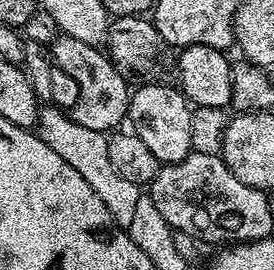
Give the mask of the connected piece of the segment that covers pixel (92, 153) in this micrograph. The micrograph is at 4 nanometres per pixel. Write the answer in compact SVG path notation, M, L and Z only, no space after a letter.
M53 105L41 106L40 115L36 119L36 127L40 140L50 145L50 149L54 149L54 153L58 153L58 157L62 157L66 165L74 165L74 169L82 173L86 185L90 185L90 189L94 189L94 193L102 197L106 209L110 209L117 225L127 229L138 206L138 197L142 193L142 187L141 184L126 181L126 177L118 177L118 173L114 173L114 165L110 165L108 135L102 131L86 129L86 125L78 125L78 121L74 121L67 110Z

